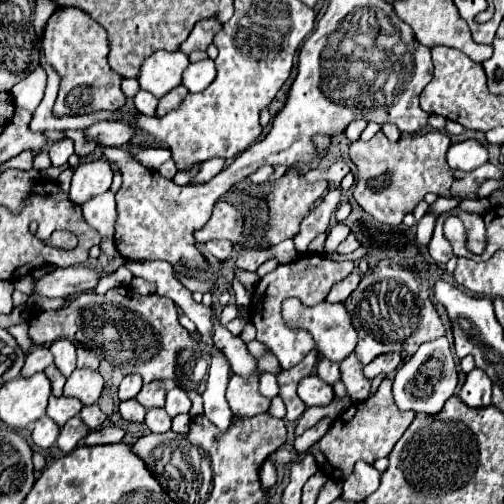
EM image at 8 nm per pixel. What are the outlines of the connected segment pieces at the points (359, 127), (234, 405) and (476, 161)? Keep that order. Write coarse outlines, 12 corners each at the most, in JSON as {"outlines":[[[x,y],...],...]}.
{"outlines":[[[352,121],[346,129],[346,137],[356,141],[368,121]],[[234,375],[226,399],[236,417],[266,413],[256,379]],[[476,139],[450,145],[448,165],[470,173],[488,163]]]}

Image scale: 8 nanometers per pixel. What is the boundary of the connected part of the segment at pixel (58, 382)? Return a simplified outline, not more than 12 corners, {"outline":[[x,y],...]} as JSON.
{"outline":[[54,365],[44,373],[52,381],[52,395],[62,397],[64,377]]}

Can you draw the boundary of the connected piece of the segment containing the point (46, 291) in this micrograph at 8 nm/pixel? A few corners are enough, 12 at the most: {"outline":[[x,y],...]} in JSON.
{"outline":[[58,267],[34,279],[34,295],[64,297],[94,289],[98,271]]}

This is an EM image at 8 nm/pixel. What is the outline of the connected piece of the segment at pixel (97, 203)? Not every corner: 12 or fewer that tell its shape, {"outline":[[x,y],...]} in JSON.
{"outline":[[114,193],[82,205],[88,225],[102,235],[100,251],[108,261],[118,255]]}

